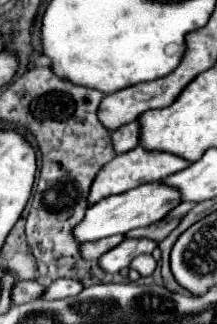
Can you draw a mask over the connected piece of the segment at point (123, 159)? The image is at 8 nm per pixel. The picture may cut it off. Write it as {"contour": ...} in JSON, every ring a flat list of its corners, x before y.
{"contour":[[136,146,134,150,126,152,126,154,118,154,112,162,108,162,96,176,94,184,92,184,92,190,90,190,90,196,88,196,88,204,96,204,98,200,106,198,106,196,112,196,112,194,122,194,126,190,132,190,140,184,146,184,146,182,156,182,156,180,164,180,166,176,174,174,174,172,180,172,182,168,188,168,190,162,180,158,180,156,174,156,174,154,168,154,168,152,156,152,156,150,146,150,142,146]]}

